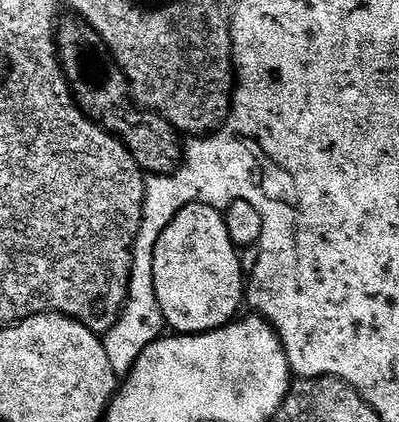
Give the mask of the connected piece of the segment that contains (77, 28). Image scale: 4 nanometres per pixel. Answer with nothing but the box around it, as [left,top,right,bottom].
[55,19,185,177]

